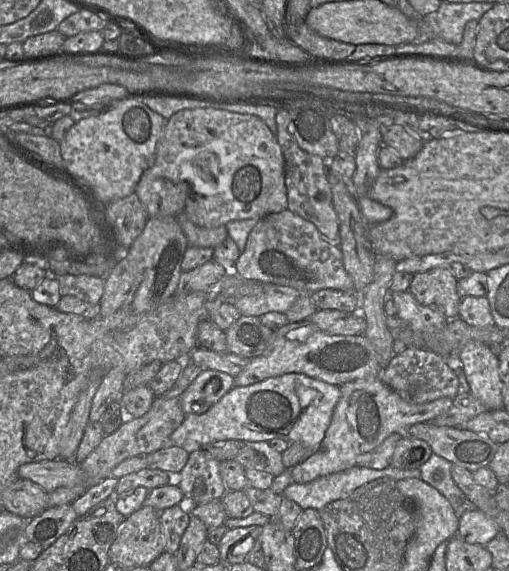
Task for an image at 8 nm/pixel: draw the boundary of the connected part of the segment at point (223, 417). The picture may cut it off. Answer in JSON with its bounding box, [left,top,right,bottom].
[168,373,340,461]

